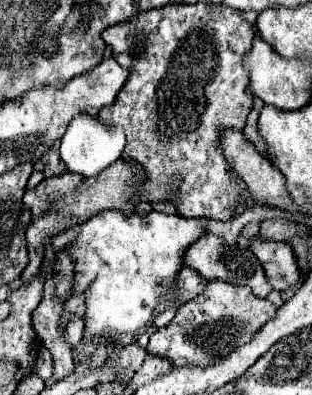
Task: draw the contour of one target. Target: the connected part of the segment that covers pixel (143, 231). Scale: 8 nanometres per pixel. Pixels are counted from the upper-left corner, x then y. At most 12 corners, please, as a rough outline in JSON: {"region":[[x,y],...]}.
{"region":[[107,209],[67,245],[85,337],[137,333],[205,219]]}

